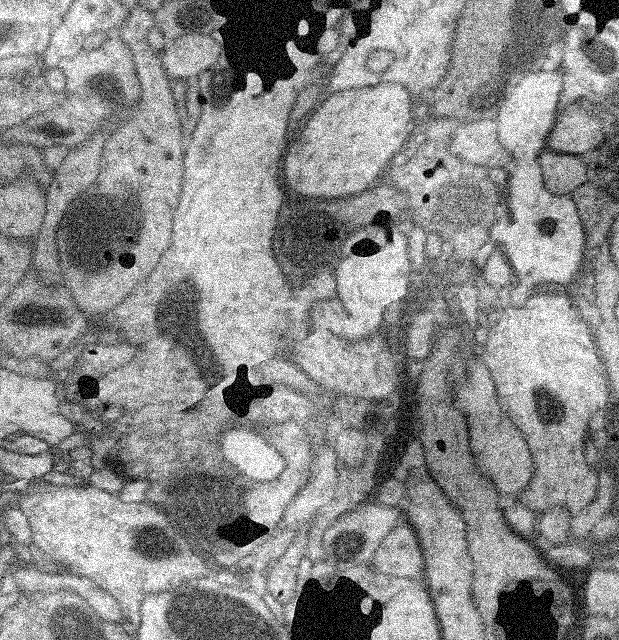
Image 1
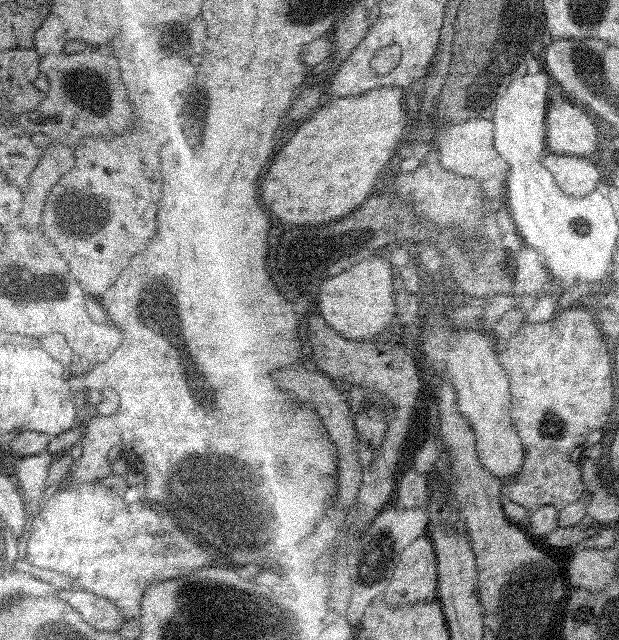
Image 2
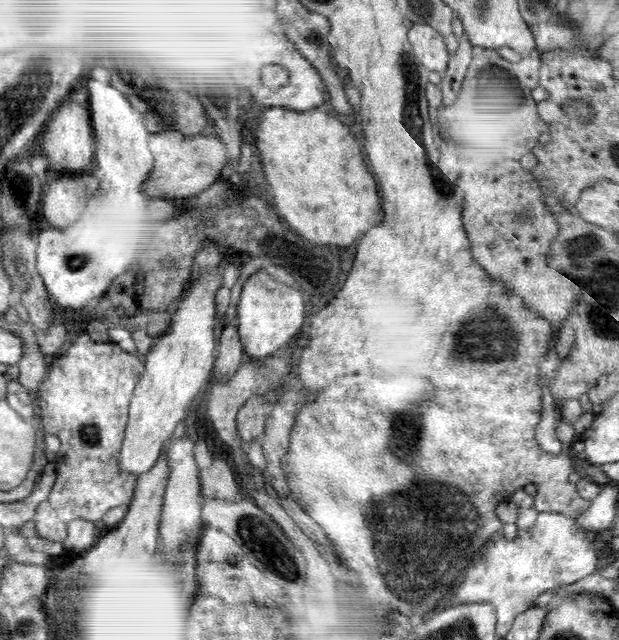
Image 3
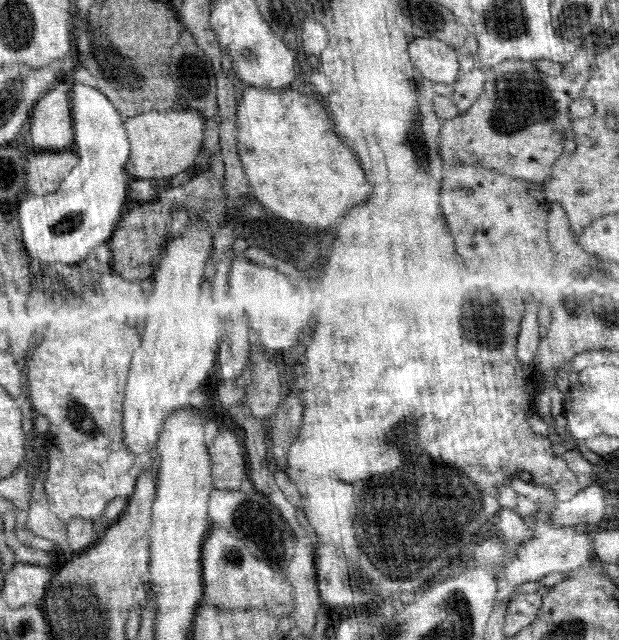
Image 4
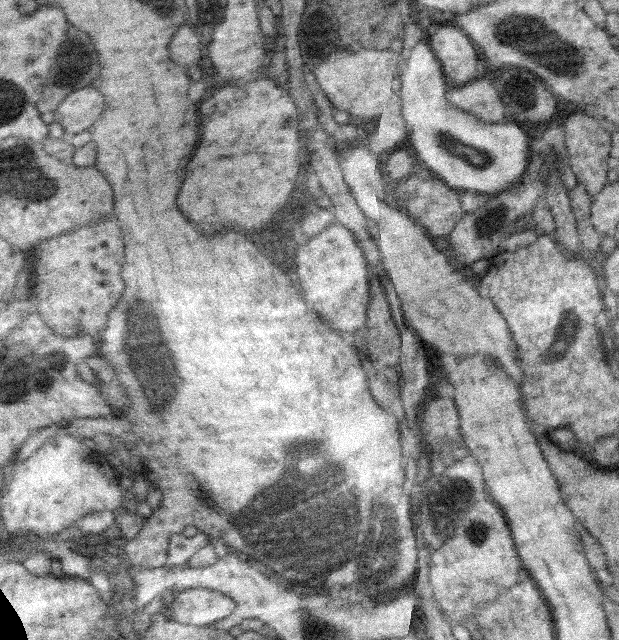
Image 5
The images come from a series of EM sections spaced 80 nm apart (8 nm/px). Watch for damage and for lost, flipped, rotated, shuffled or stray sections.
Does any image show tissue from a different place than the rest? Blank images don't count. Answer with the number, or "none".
none

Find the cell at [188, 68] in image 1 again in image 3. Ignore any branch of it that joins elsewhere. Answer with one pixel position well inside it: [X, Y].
[432, 50]

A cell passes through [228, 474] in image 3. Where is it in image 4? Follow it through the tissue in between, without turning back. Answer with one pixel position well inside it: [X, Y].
[229, 459]

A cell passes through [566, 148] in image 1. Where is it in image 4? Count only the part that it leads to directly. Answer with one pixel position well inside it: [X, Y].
[52, 125]

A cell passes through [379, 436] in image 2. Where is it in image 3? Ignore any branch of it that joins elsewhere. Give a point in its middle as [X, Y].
[250, 423]

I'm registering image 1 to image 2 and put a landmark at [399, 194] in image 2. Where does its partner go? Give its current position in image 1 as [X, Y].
[405, 178]

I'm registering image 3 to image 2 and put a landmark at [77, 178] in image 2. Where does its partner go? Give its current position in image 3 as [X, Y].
[517, 181]

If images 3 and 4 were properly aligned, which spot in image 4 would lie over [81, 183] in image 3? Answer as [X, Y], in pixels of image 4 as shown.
[60, 163]

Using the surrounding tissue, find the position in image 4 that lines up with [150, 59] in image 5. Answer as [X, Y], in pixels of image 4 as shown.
[350, 33]

